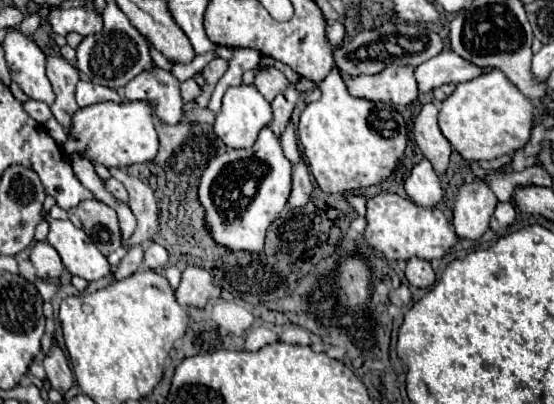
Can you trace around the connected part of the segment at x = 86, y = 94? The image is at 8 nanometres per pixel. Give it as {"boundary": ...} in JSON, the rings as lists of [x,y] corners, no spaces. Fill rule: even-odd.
{"boundary":[[[78,81],[76,85],[76,103],[78,107],[88,107],[94,103],[102,103],[102,101],[116,101],[120,103],[120,95],[110,89],[110,87],[102,87],[102,85],[94,85],[92,81]]]}

